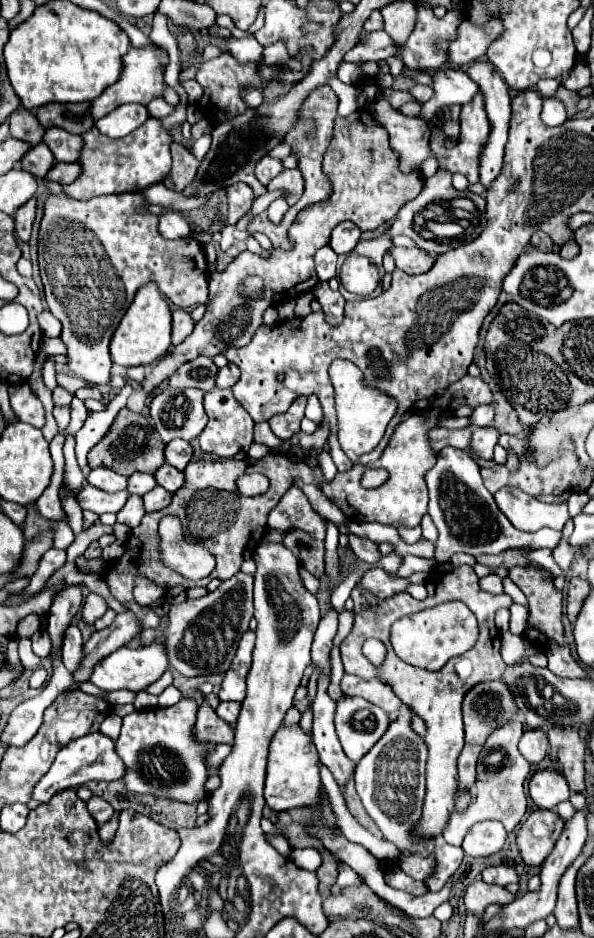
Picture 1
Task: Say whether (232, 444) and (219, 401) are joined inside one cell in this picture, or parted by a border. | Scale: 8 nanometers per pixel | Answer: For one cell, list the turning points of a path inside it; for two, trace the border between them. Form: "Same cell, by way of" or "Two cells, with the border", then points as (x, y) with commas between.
Same cell, by way of (228, 423)

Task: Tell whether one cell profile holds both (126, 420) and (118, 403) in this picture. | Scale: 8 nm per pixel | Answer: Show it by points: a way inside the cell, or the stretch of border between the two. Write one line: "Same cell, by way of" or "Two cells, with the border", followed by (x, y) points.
Two cells, with the border (90, 468), (87, 459), (88, 454), (107, 434), (119, 411), (126, 407)

